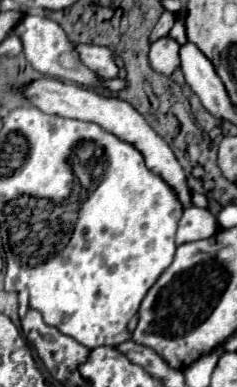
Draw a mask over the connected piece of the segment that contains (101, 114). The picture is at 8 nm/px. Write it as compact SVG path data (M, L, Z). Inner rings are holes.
M43 77L43 79L35 79L23 87L19 87L19 91L25 95L25 99L41 109L43 113L53 113L53 115L61 115L61 117L71 117L71 119L79 119L79 121L93 121L97 125L101 125L103 129L111 131L113 135L121 137L123 141L133 143L145 157L147 167L153 173L159 173L179 195L179 201L187 207L191 203L191 191L189 185L185 181L185 173L179 165L179 161L175 159L171 147L147 125L147 121L125 101L115 99L115 97L103 97L93 89L85 89L79 87L75 83L63 83L59 79L51 79L51 77Z

